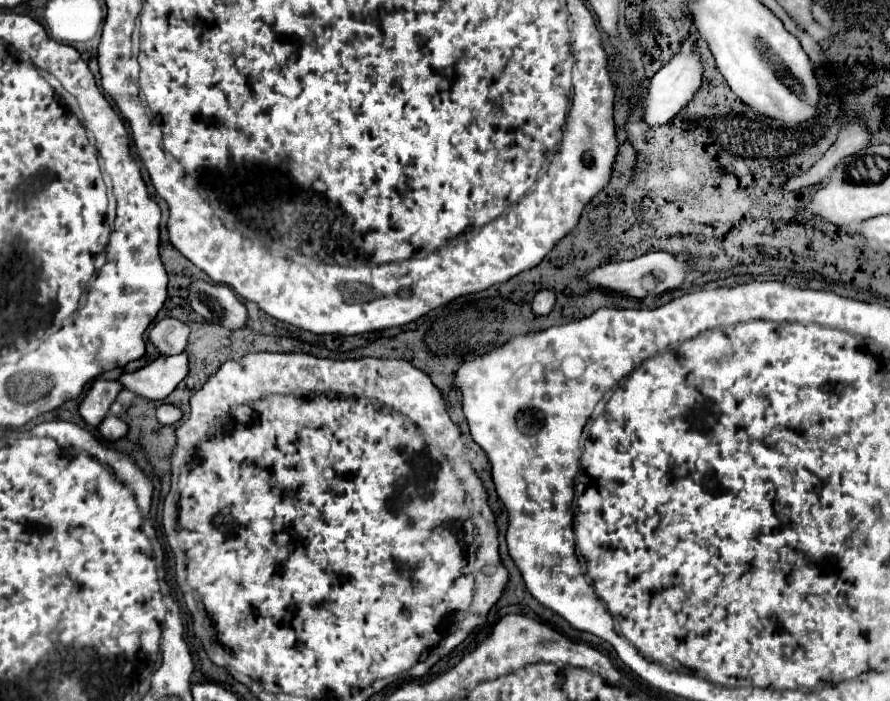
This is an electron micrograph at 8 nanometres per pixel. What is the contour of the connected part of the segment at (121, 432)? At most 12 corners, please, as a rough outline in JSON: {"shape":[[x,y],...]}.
{"shape":[[106,416],[98,426],[104,440],[116,442],[128,434],[128,424]]}

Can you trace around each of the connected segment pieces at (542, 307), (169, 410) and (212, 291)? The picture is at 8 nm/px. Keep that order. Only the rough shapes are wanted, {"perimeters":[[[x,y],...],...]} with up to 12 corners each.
{"perimeters":[[[538,290],[532,310],[538,316],[550,314],[556,302],[554,290]],[[162,404],[156,416],[162,426],[182,418],[182,410],[174,404]],[[190,284],[190,306],[208,322],[240,330],[248,310],[228,286]]]}

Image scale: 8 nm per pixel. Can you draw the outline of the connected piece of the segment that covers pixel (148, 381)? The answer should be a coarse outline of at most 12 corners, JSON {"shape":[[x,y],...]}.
{"shape":[[186,352],[160,356],[132,374],[124,388],[164,400],[188,376]]}

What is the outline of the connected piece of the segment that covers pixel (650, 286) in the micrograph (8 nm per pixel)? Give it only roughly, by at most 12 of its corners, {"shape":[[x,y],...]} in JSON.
{"shape":[[650,252],[586,274],[632,298],[676,290],[690,264]]}

